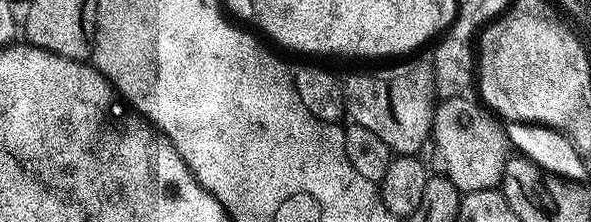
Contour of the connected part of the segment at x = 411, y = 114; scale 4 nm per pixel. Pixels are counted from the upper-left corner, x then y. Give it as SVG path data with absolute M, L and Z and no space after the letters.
M400 60L397 66L388 66L385 70L368 70L365 74L352 74L347 79L343 79L342 85L344 88L344 109L347 117L352 122L362 124L362 128L370 128L370 132L375 132L385 144L390 147L393 155L396 156L416 156L422 144L427 138L432 137L432 121L436 115L436 107L438 105L438 95L436 93L436 81L432 78L432 68L427 61L424 62L408 62L412 60Z

